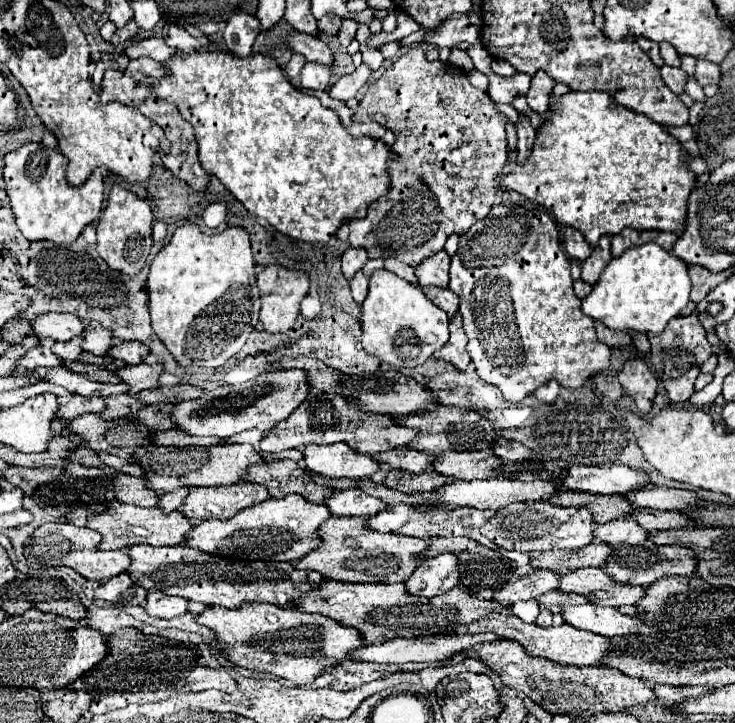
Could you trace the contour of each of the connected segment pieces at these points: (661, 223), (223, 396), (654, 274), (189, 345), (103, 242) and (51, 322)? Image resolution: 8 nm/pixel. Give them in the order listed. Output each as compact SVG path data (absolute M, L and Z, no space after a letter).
M569 92L569 94L561 96L561 98L555 98L551 108L553 108L553 116L551 116L551 120L547 120L547 124L543 124L541 132L537 132L535 148L533 148L527 164L517 166L511 174L501 178L501 186L503 188L515 190L515 192L527 196L529 200L533 200L533 202L545 206L547 210L551 210L559 224L573 226L579 232L583 232L583 236L585 236L589 246L597 246L601 236L605 236L605 234L615 236L623 228L633 228L633 230L669 230L669 232L675 232L675 234L681 234L685 230L687 198L689 198L691 190L697 186L697 176L687 166L687 154L689 152L679 144L679 140L675 136L671 136L661 124L655 124L649 118L645 118L645 116L641 116L641 114L637 114L637 112L633 112L633 110L629 110L629 108L625 108L621 104L617 104L613 100L613 96L609 96L607 92Z
M303 370L267 372L237 386L221 386L205 392L197 400L179 402L171 410L171 420L179 430L191 436L217 436L225 440L243 430L275 426L277 422L285 420L285 416L289 416L289 412L293 412L293 408L307 398L307 388L309 384Z
M643 244L625 250L619 258L613 258L607 264L591 294L583 298L581 310L585 316L599 320L603 326L617 332L633 330L661 334L667 322L687 306L689 292L691 284L687 264L657 244Z
M195 224L175 230L171 242L155 256L147 280L151 326L165 348L181 366L217 368L235 356L259 322L259 292L255 284L255 262L249 234L243 228L227 228L221 234L205 236Z
M115 186L109 194L107 208L101 214L101 220L97 222L97 252L99 256L109 264L111 270L123 272L127 276L135 276L145 264L147 256L151 252L151 224L153 224L153 212L149 204L141 198L137 198L133 192Z
M47 312L47 314L39 314L33 320L29 320L33 336L37 336L39 340L43 338L51 338L51 340L59 340L59 342L67 342L73 336L81 334L81 320L73 314L63 314L63 312Z

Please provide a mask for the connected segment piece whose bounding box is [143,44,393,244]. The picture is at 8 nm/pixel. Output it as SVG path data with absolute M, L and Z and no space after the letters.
M209 44L205 46L201 52L197 54L177 54L167 62L167 76L163 78L145 78L143 84L147 84L159 98L173 102L181 116L195 128L195 136L197 136L197 144L199 144L199 160L201 160L201 168L213 176L217 176L223 186L235 196L235 200L239 200L247 212L255 214L257 218L265 218L277 232L293 238L293 240L301 240L307 244L327 244L329 236L335 236L335 232L339 230L341 224L345 224L347 220L353 218L365 218L367 208L373 200L379 200L381 196L385 196L389 192L391 186L391 176L387 170L387 160L393 158L393 152L389 152L389 146L383 144L377 138L371 136L363 136L363 138L353 138L347 128L341 124L339 116L333 110L327 110L321 106L319 98L315 96L307 96L303 92L299 92L295 86L291 86L291 82L287 80L285 72L277 66L277 62L269 56L261 56L261 54L253 54L249 56L249 60L237 60L237 56L229 56L225 52L213 52L215 48Z

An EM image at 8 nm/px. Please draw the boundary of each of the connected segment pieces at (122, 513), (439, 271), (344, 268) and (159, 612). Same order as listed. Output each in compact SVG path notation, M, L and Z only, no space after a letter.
M117 504L115 508L107 508L101 514L95 514L85 524L91 530L101 534L99 550L119 550L133 544L149 544L149 546L177 546L183 544L185 532L193 528L191 520L185 520L181 512L165 514L159 508L137 508L131 504Z
M445 250L437 252L435 256L429 256L415 268L415 276L419 278L421 286L439 286L447 288L449 286L449 262L451 258L447 256Z
M349 248L341 256L341 272L347 280L351 280L367 262L367 252L363 248Z
M147 592L147 602L145 602L145 612L151 618L175 618L187 612L187 602L181 600L179 596L165 596L163 592Z

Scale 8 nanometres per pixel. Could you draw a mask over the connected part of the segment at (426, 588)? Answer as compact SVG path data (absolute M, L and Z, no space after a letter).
M439 554L435 558L421 560L409 580L405 580L405 590L413 596L439 596L459 582L457 566L459 562L453 554Z

